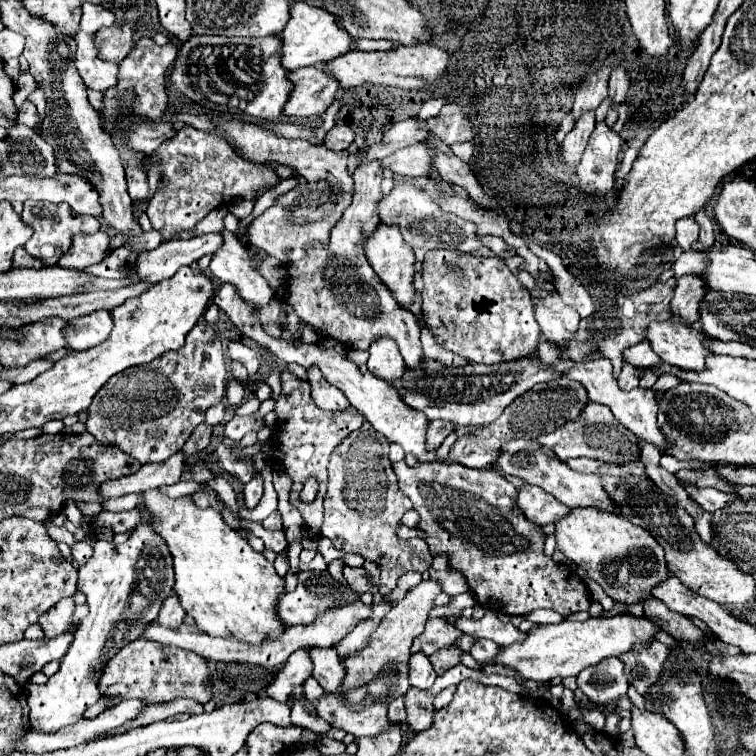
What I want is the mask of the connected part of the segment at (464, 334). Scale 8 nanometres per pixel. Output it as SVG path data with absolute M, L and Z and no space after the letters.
M430 250L422 262L422 310L424 318L430 324L436 340L448 350L470 358L480 364L508 362L522 358L536 350L540 342L540 326L534 318L534 306L528 290L518 282L514 272L508 270L500 258L478 258L468 252L456 250Z

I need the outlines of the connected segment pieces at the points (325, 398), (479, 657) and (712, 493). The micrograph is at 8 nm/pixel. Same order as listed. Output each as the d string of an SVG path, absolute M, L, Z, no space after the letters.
M310 366L310 370L306 370L306 372L308 372L308 384L312 386L312 400L322 410L338 412L338 410L344 410L348 406L348 400L342 394L342 390L338 390L332 384L328 384L324 380L324 376L318 374L318 370L314 370L314 366Z
M480 640L480 642L474 644L474 650L470 650L470 654L474 656L476 662L490 664L498 656L498 650L502 650L502 648L496 642L492 642L492 640Z
M686 488L690 492L690 496L706 510L706 512L716 512L726 508L730 502L738 502L740 498L736 494L726 494L722 490L716 488Z

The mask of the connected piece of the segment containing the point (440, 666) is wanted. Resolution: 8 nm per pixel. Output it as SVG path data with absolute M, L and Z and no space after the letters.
M452 646L452 648L442 648L442 650L438 650L438 652L434 652L434 654L430 656L430 662L432 662L436 674L442 676L448 668L460 664L462 654L464 654L464 650L456 648L456 646Z

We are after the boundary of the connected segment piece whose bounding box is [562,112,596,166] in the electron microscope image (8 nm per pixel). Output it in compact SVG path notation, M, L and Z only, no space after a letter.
M586 112L582 114L582 118L574 124L574 128L566 134L564 142L562 142L562 158L566 164L576 166L586 150L586 142L590 138L590 134L594 132L596 126L596 116L594 112Z

